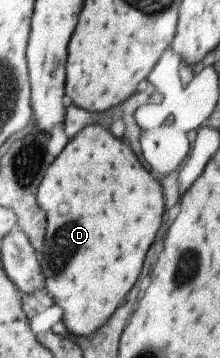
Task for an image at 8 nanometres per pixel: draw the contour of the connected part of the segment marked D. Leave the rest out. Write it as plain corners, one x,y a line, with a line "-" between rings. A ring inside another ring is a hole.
93,124
81,130
55,158
39,188
38,202
50,220
46,252
42,252
43,258
48,260
48,268
44,267
46,288
43,297
47,303
62,308
65,323
73,335
92,336
109,322
126,302
132,288
137,286
148,250
164,224
162,218
167,206
162,186
142,166
129,144
116,138
107,126
-
46,270
52,270
54,276
46,276

